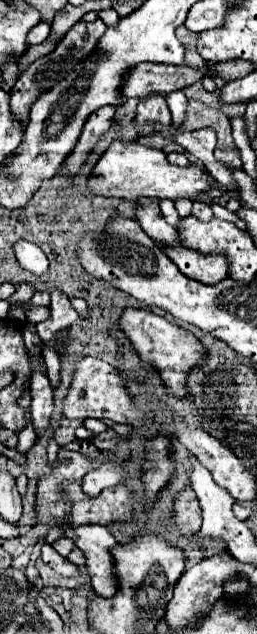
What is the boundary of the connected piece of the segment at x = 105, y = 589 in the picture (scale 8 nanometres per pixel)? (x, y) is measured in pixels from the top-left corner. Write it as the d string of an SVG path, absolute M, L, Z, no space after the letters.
M60 526L50 528L46 534L46 542L52 544L58 538L70 538L74 540L76 548L82 550L94 592L104 598L114 596L116 578L112 572L114 562L110 558L110 548L116 546L118 542L108 532L108 528L106 526L78 526L68 530L62 530Z

